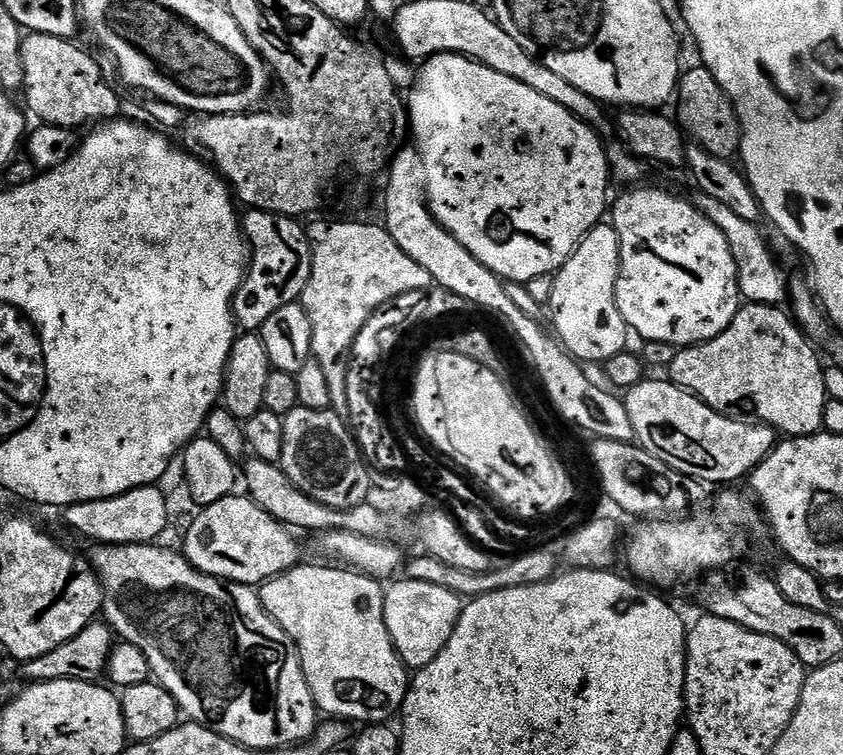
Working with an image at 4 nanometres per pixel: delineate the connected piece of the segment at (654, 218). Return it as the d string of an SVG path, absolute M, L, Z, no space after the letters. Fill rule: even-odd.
M632 186L620 197L615 197L610 208L610 223L615 228L620 239L620 273L616 279L616 305L622 314L622 318L628 323L629 329L633 333L640 335L641 341L653 340L654 342L670 342L675 344L677 349L686 348L693 344L704 344L708 340L718 338L734 322L734 318L740 313L742 307L742 297L738 286L738 270L734 262L734 254L730 254L730 242L726 242L726 236L706 214L702 214L696 209L695 203L691 199L683 200L680 196L675 196L672 192L663 192L660 188L644 188L645 186Z

